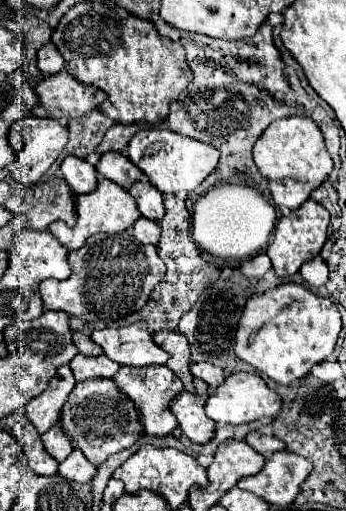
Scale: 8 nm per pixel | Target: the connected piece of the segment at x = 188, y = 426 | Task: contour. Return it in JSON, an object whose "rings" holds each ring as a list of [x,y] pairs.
{"rings":[[[195,379],[193,381],[195,393],[189,391],[181,391],[171,403],[171,411],[179,421],[179,427],[183,429],[183,433],[199,445],[205,445],[213,439],[215,435],[215,423],[205,415],[203,405],[209,397],[209,387],[207,383]]]}

